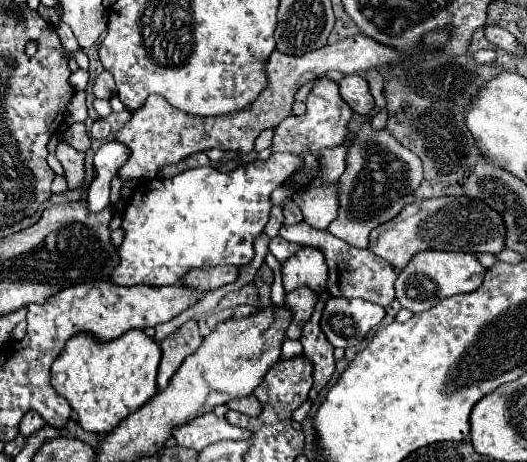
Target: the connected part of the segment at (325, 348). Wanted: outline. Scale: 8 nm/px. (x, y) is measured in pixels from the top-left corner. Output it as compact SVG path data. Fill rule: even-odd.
M325 291L321 293L321 299L317 301L317 307L313 309L311 319L305 323L303 327L303 335L301 335L301 345L303 345L303 355L313 363L313 387L309 391L309 397L315 399L319 395L319 391L327 385L327 381L331 379L331 373L335 371L335 357L333 357L333 345L325 339L321 327L319 327L319 319L321 319L321 311L327 303L331 295Z

